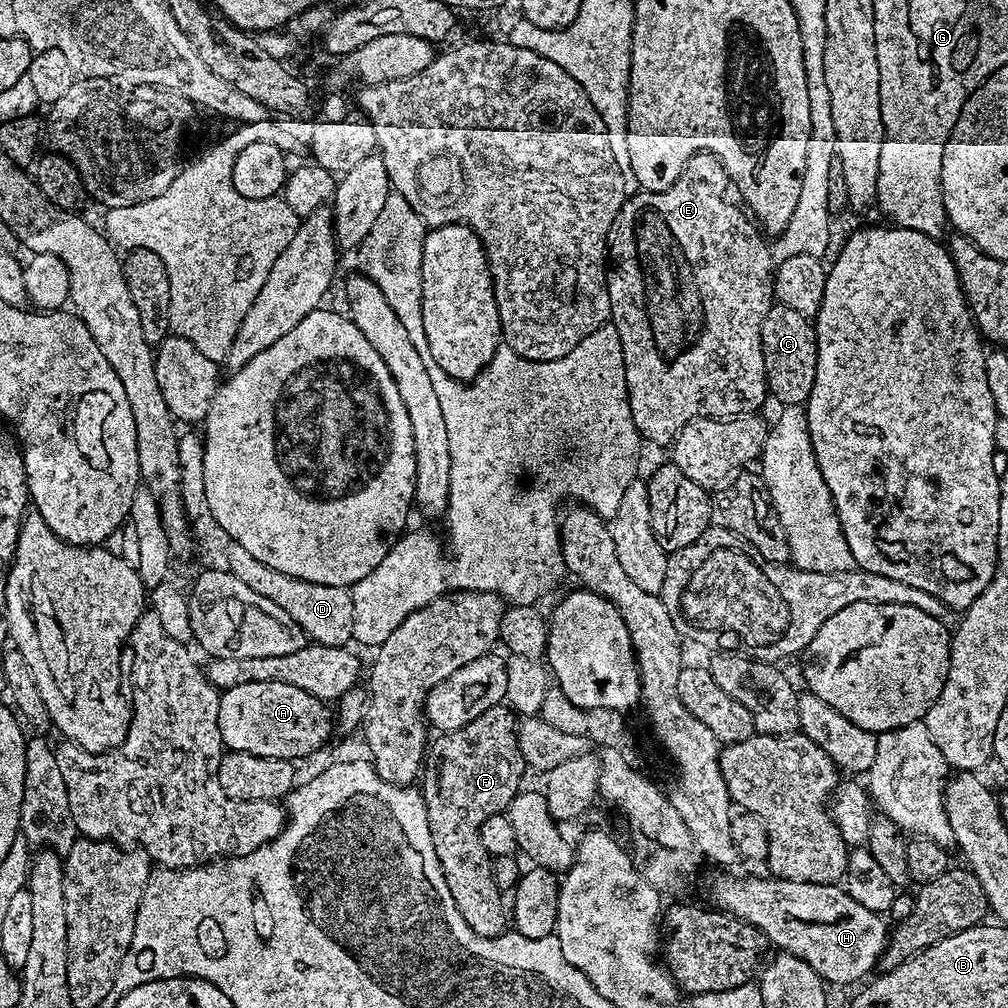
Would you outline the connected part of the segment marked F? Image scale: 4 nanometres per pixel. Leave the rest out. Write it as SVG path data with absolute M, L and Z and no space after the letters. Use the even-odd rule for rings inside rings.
M496 705L479 715L473 722L458 730L435 735L427 745L422 765L422 795L424 809L430 826L430 838L434 842L434 854L442 884L446 894L462 914L466 926L478 936L498 936L502 931L500 925L500 898L502 891L495 884L493 876L493 857L480 840L480 827L491 815L503 813L521 791L520 779L526 773L526 761L520 753L517 742L517 719L512 708Z

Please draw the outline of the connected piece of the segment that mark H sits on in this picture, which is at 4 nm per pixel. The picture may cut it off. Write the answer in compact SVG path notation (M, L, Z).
M720 876L708 884L711 903L719 911L750 922L750 926L767 938L769 945L776 947L777 944L780 952L802 958L829 985L863 981L869 975L867 972L879 965L890 935L889 929L884 929L880 921L883 919L877 913L866 910L866 906L858 906L858 902L854 902L839 883L767 879L760 876Z

